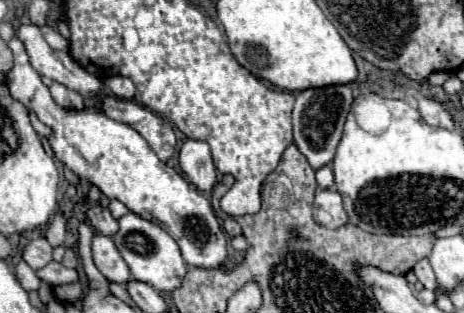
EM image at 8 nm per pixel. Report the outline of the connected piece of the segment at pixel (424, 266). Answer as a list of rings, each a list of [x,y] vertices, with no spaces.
[[[423,258],[421,262],[417,262],[415,268],[413,268],[413,272],[415,272],[415,276],[419,278],[419,282],[421,282],[427,290],[433,290],[433,292],[439,290],[439,284],[437,284],[437,280],[435,280],[435,274],[433,274],[427,258]]]

